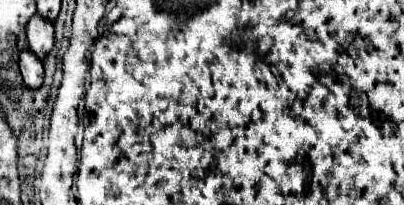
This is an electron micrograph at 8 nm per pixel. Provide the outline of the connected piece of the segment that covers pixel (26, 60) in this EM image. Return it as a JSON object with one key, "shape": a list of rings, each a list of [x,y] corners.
{"shape":[[[24,51],[20,53],[20,71],[24,77],[24,83],[28,89],[40,89],[42,85],[42,77],[44,77],[44,69],[42,69],[42,61],[32,53],[32,51]]]}

